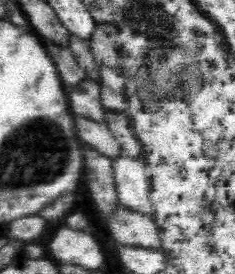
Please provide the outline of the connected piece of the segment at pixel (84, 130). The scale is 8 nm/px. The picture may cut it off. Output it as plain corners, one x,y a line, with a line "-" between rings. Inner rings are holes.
73,116
73,120
75,121
75,132
82,143
86,142
112,160
123,155
120,144
105,123
80,116

